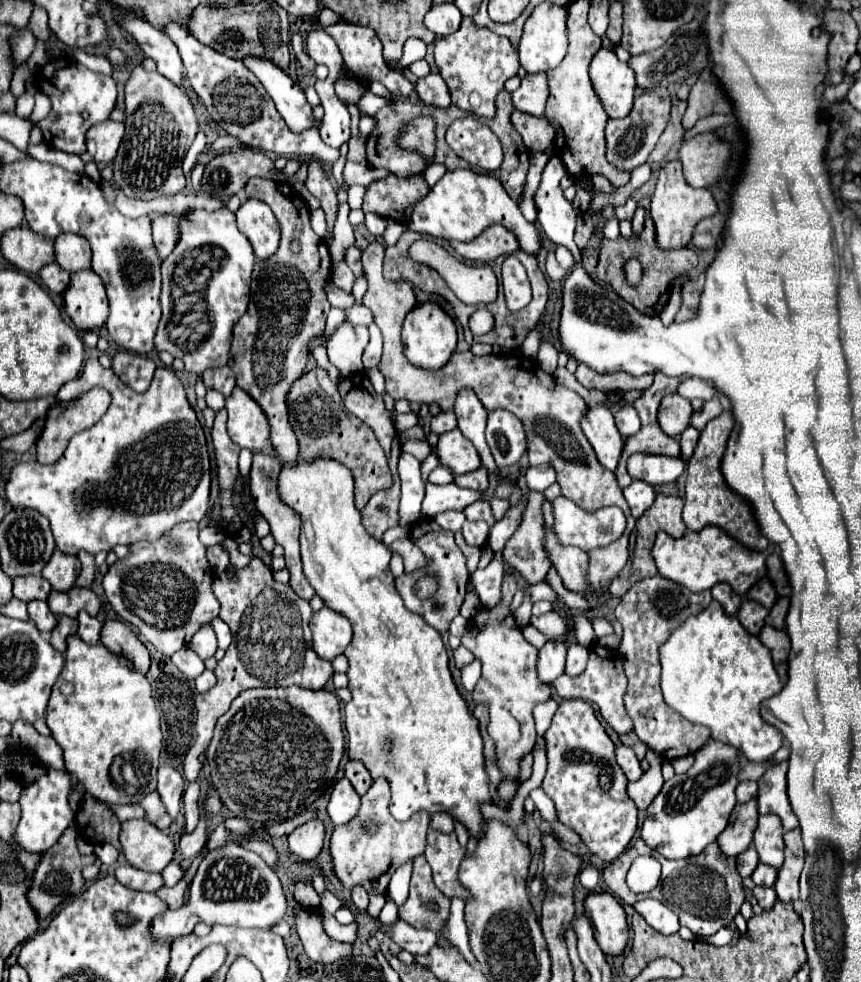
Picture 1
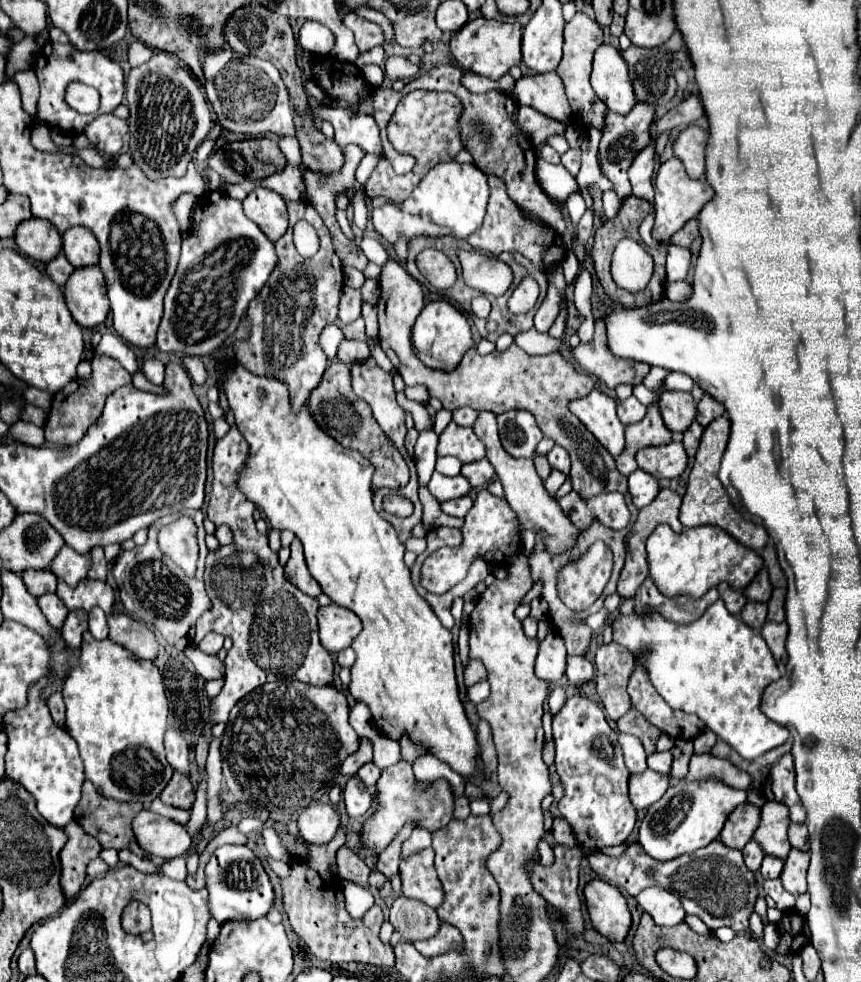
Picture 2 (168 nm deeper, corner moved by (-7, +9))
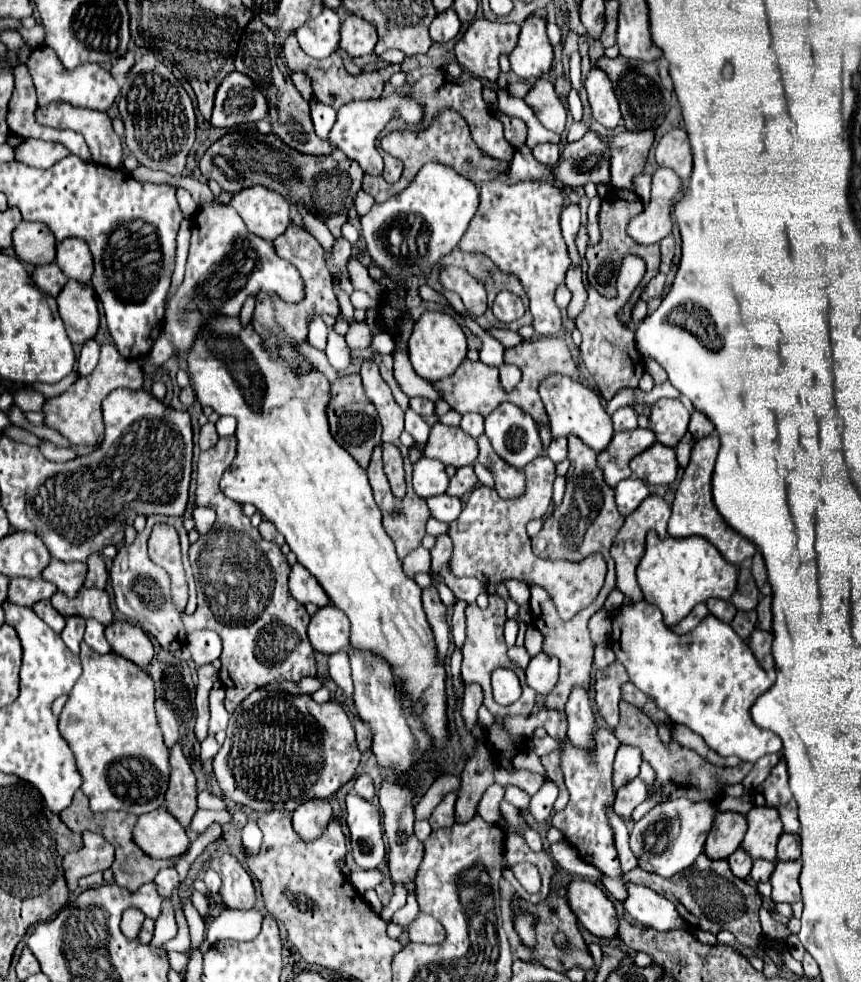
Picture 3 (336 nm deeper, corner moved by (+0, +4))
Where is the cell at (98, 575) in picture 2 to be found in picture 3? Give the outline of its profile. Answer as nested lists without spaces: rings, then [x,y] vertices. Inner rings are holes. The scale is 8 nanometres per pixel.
[[[98,553],[96,555],[90,555],[88,557],[88,575],[86,575],[84,587],[104,589],[106,587],[106,579],[108,579],[108,573],[106,573],[102,555],[98,555]]]

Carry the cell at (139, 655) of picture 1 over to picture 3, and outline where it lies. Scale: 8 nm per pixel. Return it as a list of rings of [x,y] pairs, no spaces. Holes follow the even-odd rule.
[[[112,621],[106,627],[106,639],[114,653],[130,659],[142,669],[146,669],[146,665],[154,657],[154,647],[148,635],[140,627],[134,627],[126,621]]]

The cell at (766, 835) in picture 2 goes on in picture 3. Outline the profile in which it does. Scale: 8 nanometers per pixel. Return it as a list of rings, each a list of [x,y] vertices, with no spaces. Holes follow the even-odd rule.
[[[752,807],[746,815],[748,831],[742,849],[752,859],[776,861],[776,843],[782,835],[782,821],[774,807]]]

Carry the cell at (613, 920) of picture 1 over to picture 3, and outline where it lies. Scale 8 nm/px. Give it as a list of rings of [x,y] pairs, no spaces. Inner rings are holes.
[[[584,879],[568,885],[568,903],[578,921],[600,939],[614,939],[618,933],[618,913],[604,891]]]

